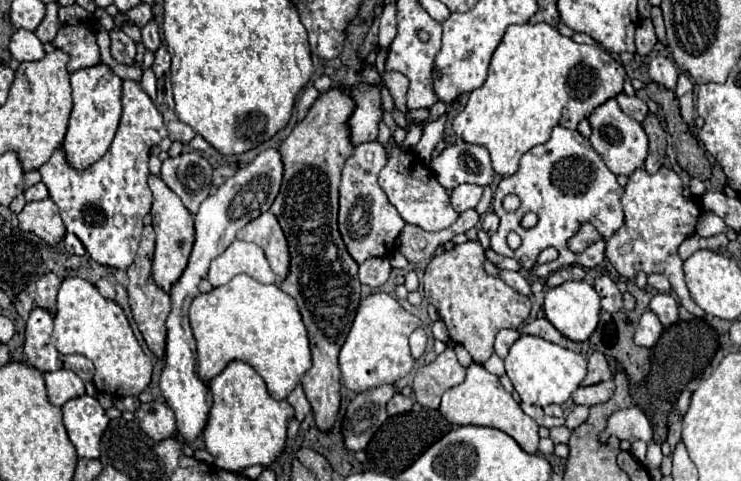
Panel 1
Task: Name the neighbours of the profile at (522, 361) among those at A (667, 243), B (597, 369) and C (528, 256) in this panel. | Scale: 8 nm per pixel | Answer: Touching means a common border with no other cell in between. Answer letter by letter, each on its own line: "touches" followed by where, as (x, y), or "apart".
A: apart
B: touches (586, 371)
C: apart

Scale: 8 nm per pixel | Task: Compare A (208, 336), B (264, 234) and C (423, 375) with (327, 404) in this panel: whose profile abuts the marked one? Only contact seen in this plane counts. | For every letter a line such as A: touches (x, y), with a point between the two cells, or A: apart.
A: touches (304, 327)
B: touches (286, 241)
C: apart

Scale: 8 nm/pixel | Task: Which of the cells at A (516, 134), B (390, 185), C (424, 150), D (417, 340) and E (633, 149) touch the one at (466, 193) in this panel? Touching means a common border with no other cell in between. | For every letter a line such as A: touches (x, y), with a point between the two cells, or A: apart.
A: apart
B: touches (452, 204)
C: apart
D: apart
E: apart

